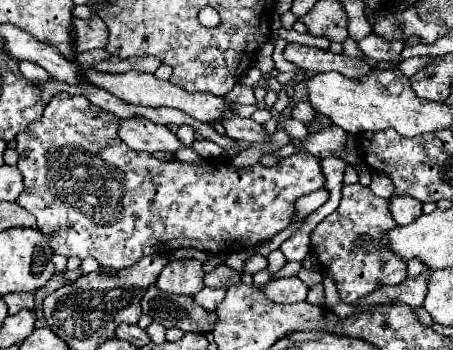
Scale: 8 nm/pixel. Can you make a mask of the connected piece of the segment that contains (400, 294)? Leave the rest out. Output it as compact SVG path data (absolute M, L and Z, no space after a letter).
M426 267L418 277L408 277L404 279L402 285L396 287L386 287L386 289L378 289L374 291L370 297L366 297L366 301L358 301L358 305L376 305L376 303L388 303L388 299L398 299L400 303L406 303L410 307L422 305L424 297L426 297L426 283L428 277L432 275L432 269Z

